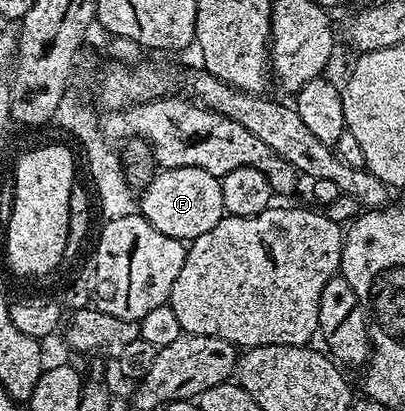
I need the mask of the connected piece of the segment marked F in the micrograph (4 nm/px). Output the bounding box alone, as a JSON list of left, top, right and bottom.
[140,166,227,242]

